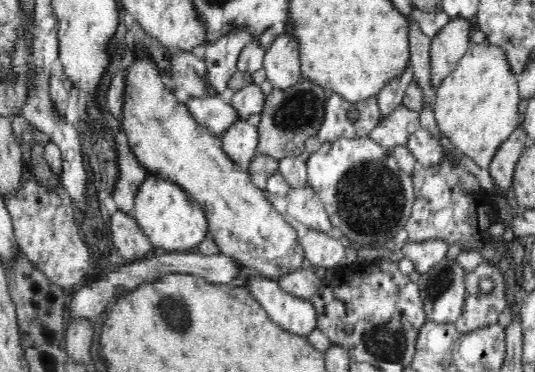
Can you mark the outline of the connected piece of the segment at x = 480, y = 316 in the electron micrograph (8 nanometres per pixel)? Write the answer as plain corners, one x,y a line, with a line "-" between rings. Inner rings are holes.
484,262
466,275
465,304
454,323
460,334
498,323
499,313
508,307
505,275
508,273
500,272
498,268
-
484,277
494,283
490,293
480,291
480,279

